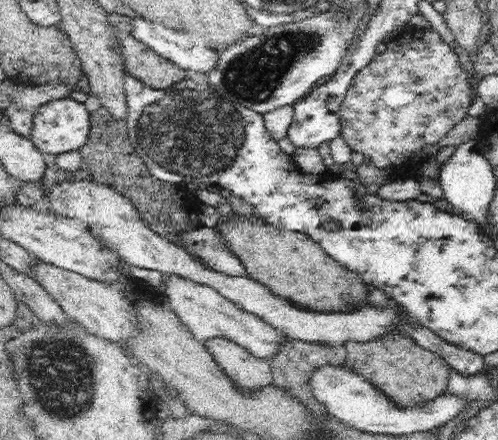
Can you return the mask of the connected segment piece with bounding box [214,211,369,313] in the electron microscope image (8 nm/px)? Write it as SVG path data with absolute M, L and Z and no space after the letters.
M233 211L226 217L221 215L217 223L214 224L214 228L222 236L224 242L236 253L236 256L245 264L246 272L252 280L266 286L271 293L285 297L292 304L303 308L303 310L334 313L335 309L345 309L352 302L367 300L369 288L360 278L360 275L340 264L321 245L314 242L310 235L298 231L280 229L265 218L258 216L256 212L247 216L236 214Z

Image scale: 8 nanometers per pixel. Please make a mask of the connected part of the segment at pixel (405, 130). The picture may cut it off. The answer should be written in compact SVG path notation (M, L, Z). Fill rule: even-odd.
M408 28L386 42L387 49L378 53L350 85L340 106L340 136L350 149L371 158L371 164L382 169L391 169L400 174L408 172L413 165L412 153L423 147L437 144L458 122L466 118L471 104L472 88L459 62L460 57L440 34L430 28Z

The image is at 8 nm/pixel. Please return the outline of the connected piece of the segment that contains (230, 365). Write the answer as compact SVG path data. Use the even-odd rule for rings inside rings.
M223 336L204 338L201 342L208 347L233 382L241 388L252 390L273 382L269 359L260 358L245 346Z

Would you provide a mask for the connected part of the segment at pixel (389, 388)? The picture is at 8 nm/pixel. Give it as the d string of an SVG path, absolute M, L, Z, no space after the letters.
M402 328L386 330L368 340L346 340L346 358L342 361L350 369L363 374L374 386L383 390L398 404L425 404L447 390L449 379L446 361L435 351L420 347Z

